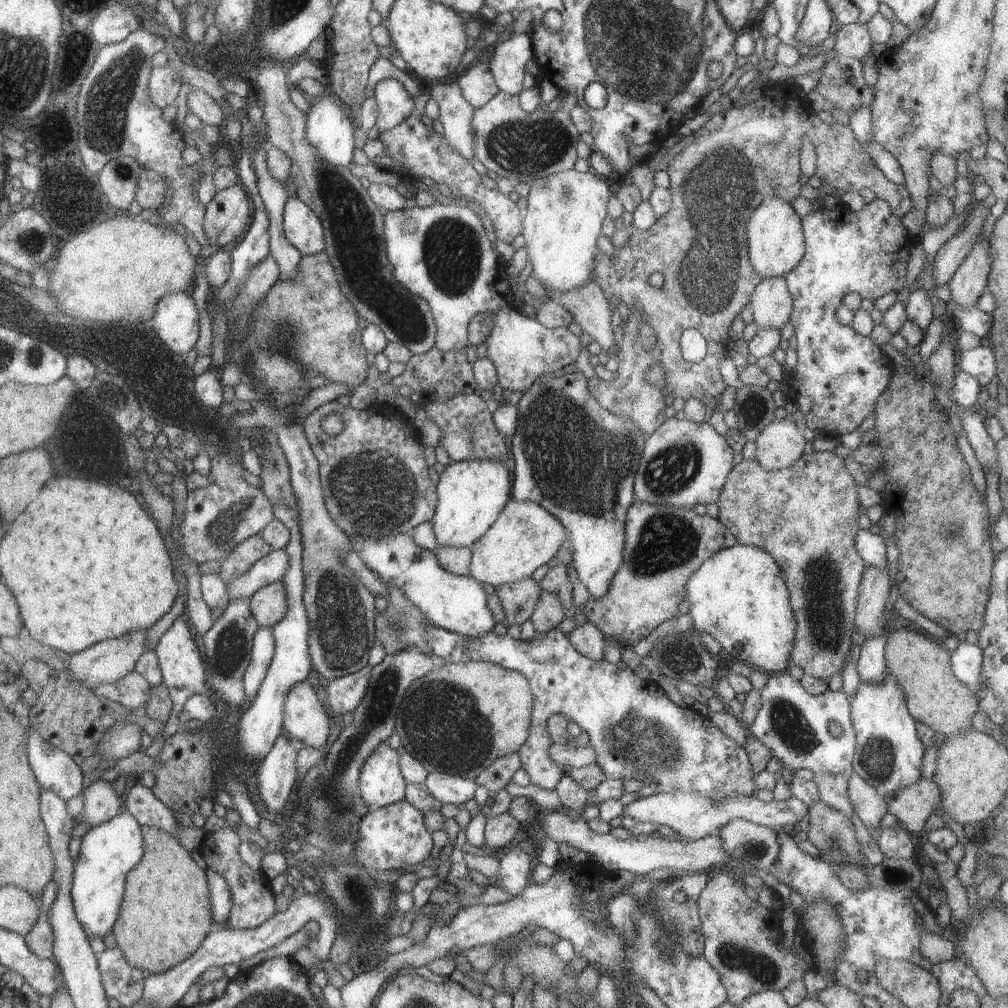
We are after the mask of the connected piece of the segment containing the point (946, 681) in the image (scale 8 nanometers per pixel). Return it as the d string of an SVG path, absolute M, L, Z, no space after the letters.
M892 624L885 636L884 658L887 672L893 676L897 688L901 688L901 694L905 700L907 711L915 723L922 723L931 728L936 736L952 736L971 729L971 716L978 712L978 698L956 680L951 672L950 653L939 642L931 642L926 636L908 630L900 625Z

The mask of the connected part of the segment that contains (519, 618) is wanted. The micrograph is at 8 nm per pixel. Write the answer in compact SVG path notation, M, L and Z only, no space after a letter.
M531 577L499 585L494 589L495 596L501 604L501 610L504 610L506 626L521 625L525 620L530 619L535 610L535 604L539 600L539 594L543 592L539 582Z

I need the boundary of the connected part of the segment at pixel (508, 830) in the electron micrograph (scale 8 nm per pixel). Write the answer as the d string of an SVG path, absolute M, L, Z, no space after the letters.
M507 813L487 819L484 827L486 850L491 853L506 851L517 830L519 823Z

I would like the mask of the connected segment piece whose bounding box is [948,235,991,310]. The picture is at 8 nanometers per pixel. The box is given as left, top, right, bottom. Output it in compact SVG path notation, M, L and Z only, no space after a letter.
M979 235L948 283L949 298L958 308L971 308L983 294L990 263L988 240Z

